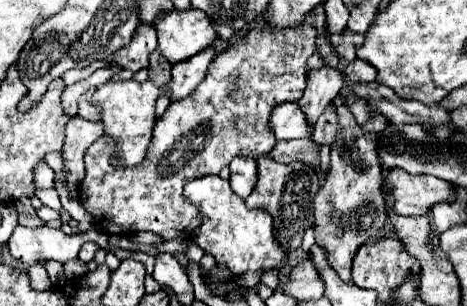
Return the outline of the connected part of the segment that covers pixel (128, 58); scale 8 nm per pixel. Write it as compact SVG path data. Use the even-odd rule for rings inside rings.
M138 25L138 29L134 31L134 37L130 41L130 45L118 49L112 55L110 67L122 67L122 69L130 69L132 73L138 73L140 69L148 67L148 55L156 49L156 31L152 25Z

